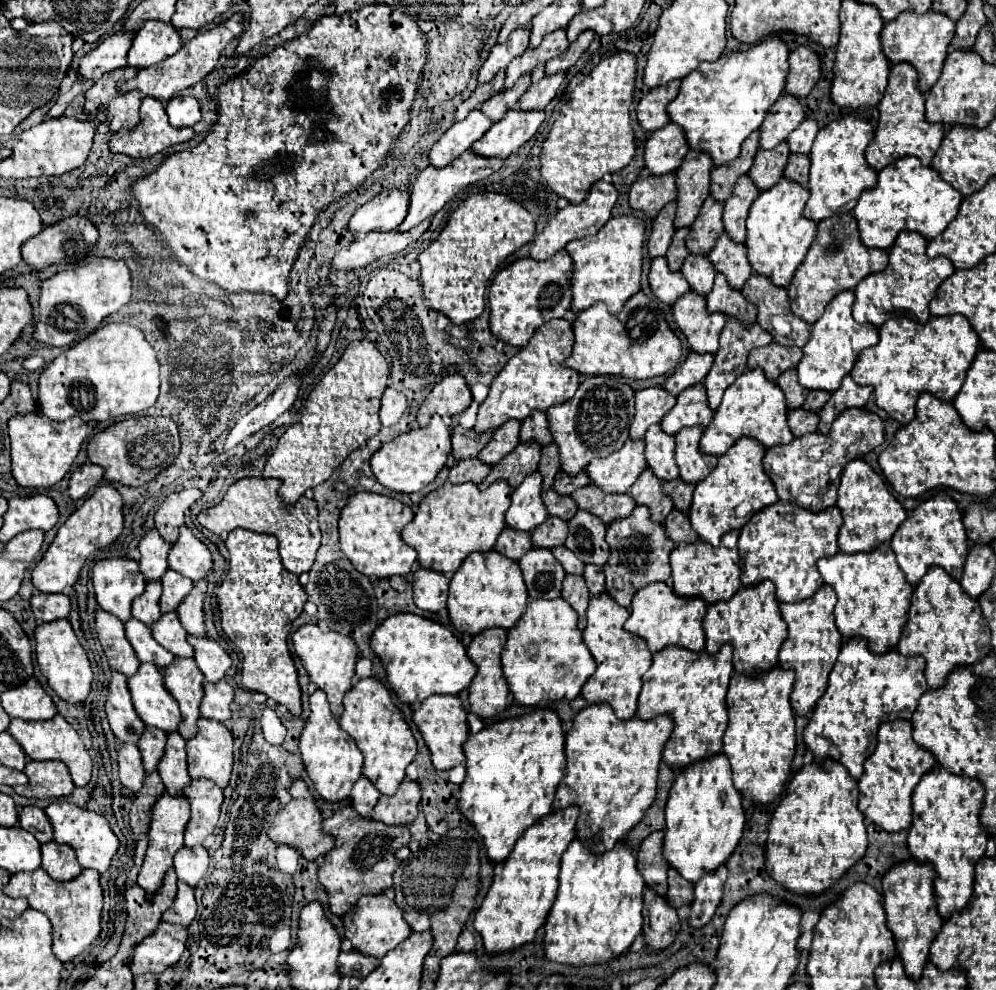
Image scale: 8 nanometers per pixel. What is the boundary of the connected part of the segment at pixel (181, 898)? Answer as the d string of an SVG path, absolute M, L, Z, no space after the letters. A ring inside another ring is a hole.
M178 883L178 895L174 905L164 913L166 923L178 923L182 927L188 927L196 917L196 899L192 889L186 883Z

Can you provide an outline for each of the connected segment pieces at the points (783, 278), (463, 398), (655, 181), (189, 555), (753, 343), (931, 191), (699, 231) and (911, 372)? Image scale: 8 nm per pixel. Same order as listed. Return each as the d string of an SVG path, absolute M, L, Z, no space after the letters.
M782 177L780 183L762 191L750 207L750 215L746 219L746 229L748 229L746 247L750 265L756 273L768 275L772 283L778 287L790 285L796 267L804 261L806 251L816 239L818 223L802 215L808 197L810 193L806 187L800 187L800 183Z
M446 375L442 381L434 385L422 407L418 409L418 425L426 427L434 413L442 417L452 417L456 413L462 413L470 407L472 395L466 379L462 375Z
M676 171L670 175L642 173L630 187L630 207L656 217L658 211L676 199Z
M182 527L180 539L172 545L172 551L168 555L168 565L176 573L198 581L212 571L214 561L208 547L198 537L194 537L188 527Z
M728 319L726 321L726 327L722 329L722 335L720 335L720 347L714 355L714 365L704 379L706 393L708 393L708 403L710 403L712 411L720 405L726 387L732 385L736 381L736 377L746 371L748 353L754 347L762 347L762 345L770 345L770 343L772 343L772 335L768 331L762 331L762 327L758 327L758 323L750 323L750 327L742 327L742 323L738 323L738 319Z
M912 155L894 161L890 167L884 167L878 173L878 183L872 189L866 189L858 205L854 207L854 217L858 221L862 243L876 249L890 249L900 231L916 231L928 241L940 235L958 215L962 195L946 183L938 171L920 163Z
M710 197L704 201L700 215L692 223L692 227L690 227L692 231L686 239L686 247L690 249L690 253L708 253L714 247L716 239L724 231L722 207L724 207L724 203L714 203L714 199L710 199Z
M900 315L886 321L878 331L878 345L858 355L850 375L858 385L872 385L876 405L888 411L888 415L902 425L914 419L916 399L922 391L930 391L944 401L952 401L980 347L980 339L974 335L974 329L964 315L930 317L926 323L914 323Z

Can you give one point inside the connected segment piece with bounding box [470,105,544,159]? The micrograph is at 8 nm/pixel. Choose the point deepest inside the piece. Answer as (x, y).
(509, 134)

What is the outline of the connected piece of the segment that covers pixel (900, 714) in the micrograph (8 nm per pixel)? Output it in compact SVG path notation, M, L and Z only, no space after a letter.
M862 637L848 639L828 677L826 693L818 699L804 731L804 741L808 749L814 751L814 761L830 757L858 779L864 771L864 761L876 747L878 727L886 721L910 719L918 705L918 697L926 689L924 659L920 655L904 657L896 649L872 653Z

